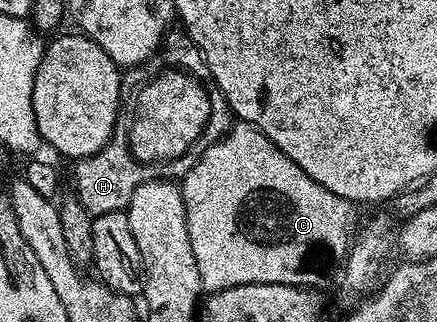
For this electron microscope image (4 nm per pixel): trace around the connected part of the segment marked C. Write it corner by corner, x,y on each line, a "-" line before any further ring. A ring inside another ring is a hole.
236,121
230,132
206,147
196,157
191,165
191,170
181,180
181,189
183,191
183,200
185,202
185,216
187,217
187,227
189,228
189,240
193,244
193,256
197,256
197,268
201,272
204,291
214,292
233,288
237,284
289,284
290,286
305,286
308,288
322,287
322,282
331,274
331,269
338,267
346,259
347,251
353,241
351,234
351,210
353,203
329,192
329,188
321,188
313,176
301,172
277,144
270,142
267,137
255,126
250,126
248,122

